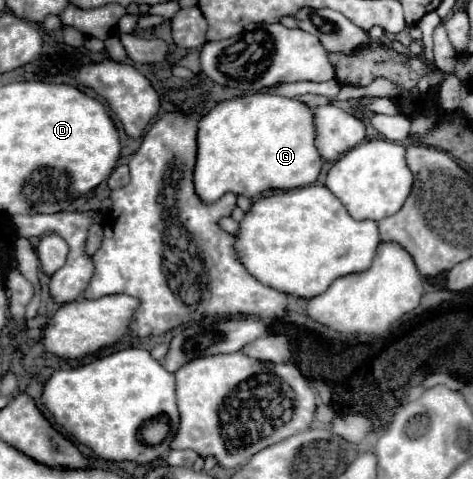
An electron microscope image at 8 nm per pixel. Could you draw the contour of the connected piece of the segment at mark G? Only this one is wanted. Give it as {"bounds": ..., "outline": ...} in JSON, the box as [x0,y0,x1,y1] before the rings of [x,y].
{"bounds":[194,95,322,205],"outline":[[[248,95],[216,103],[198,121],[198,151],[194,165],[194,191],[202,203],[212,205],[224,193],[256,199],[270,191],[290,191],[316,181],[322,159],[314,149],[312,111],[298,99],[280,95]]]}

